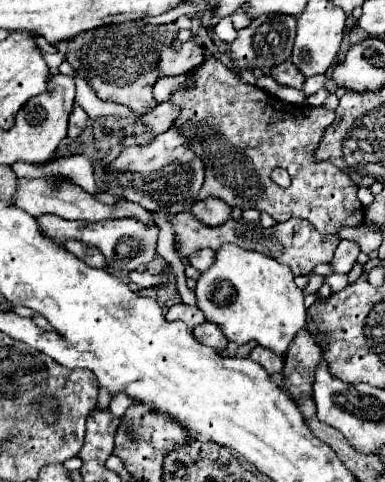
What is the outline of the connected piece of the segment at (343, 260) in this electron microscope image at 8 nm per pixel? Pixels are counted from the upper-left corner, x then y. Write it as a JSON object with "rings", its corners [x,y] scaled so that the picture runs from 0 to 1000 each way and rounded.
{"rings":[[[891,496],[891,500],[881,504],[870,529],[865,529],[865,541],[860,541],[865,566],[906,566],[912,554],[922,550],[932,525],[938,525],[938,521],[932,521],[932,508],[927,508],[927,504]]]}

